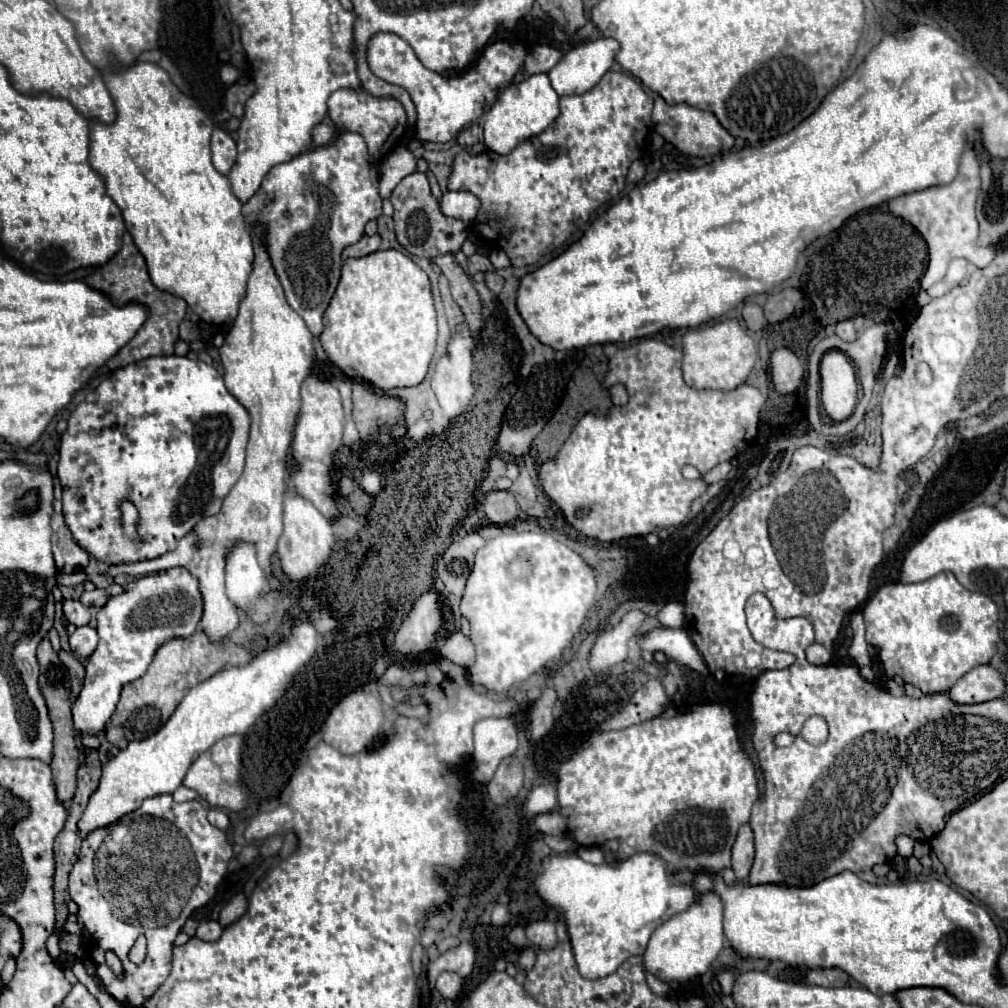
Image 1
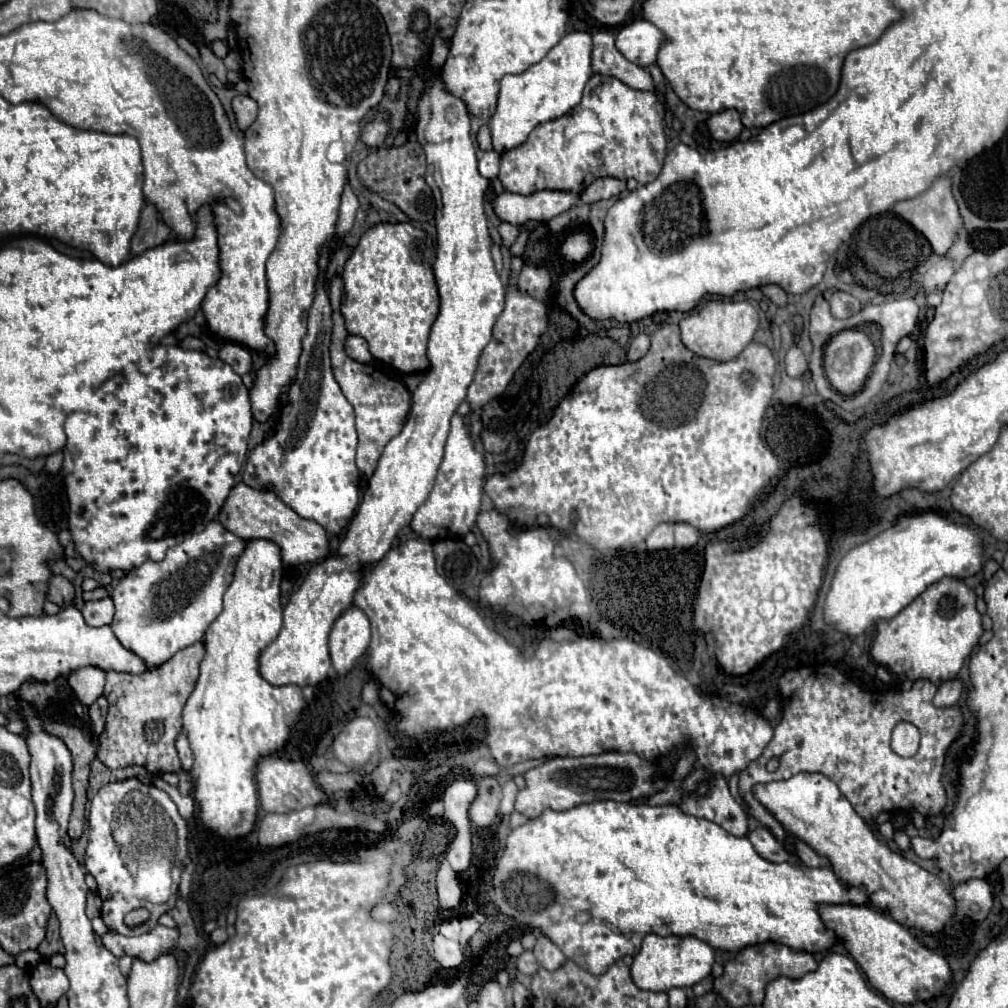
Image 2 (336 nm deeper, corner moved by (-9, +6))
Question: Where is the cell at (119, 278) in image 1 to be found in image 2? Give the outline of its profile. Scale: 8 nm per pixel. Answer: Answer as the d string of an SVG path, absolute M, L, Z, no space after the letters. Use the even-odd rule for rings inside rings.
M153 205L143 207L137 233L131 241L131 257L145 253L147 249L159 247L171 239L171 229L159 221L159 213Z

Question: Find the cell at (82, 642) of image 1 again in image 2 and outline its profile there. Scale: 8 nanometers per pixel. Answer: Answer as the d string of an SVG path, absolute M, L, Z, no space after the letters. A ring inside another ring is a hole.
M109 597L99 599L99 601L87 601L81 613L85 617L85 623L91 625L91 627L111 625L111 621L113 621L113 601Z

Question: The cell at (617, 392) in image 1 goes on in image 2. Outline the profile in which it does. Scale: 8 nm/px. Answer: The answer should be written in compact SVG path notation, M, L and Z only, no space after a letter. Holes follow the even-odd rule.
M637 335L637 337L633 339L633 343L629 345L627 361L629 361L629 363L639 361L641 357L645 357L647 351L649 351L649 337L647 337L647 335Z

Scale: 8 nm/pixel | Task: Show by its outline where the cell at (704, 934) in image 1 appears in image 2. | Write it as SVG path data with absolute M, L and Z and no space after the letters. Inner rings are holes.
M647 935L643 939L639 953L633 957L631 977L633 983L645 991L669 991L673 987L687 989L705 979L711 973L713 963L715 963L713 949L707 943L697 941L695 937Z

